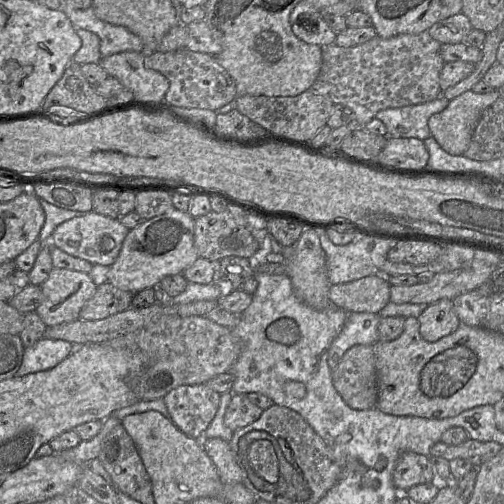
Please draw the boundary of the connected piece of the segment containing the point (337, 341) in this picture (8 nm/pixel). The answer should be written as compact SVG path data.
M348 313L343 328L332 341L328 350L328 365L332 371L337 367L343 355L355 345L374 345L379 341L379 314Z

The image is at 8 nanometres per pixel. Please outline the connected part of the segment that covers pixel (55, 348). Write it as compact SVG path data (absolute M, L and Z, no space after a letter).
M40 338L32 346L25 348L23 360L15 376L52 369L67 358L76 347L61 339Z

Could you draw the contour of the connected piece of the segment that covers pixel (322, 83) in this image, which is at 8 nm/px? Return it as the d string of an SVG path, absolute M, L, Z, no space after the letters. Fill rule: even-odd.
M427 31L419 34L400 34L386 39L376 36L353 47L340 47L335 43L321 47L322 66L311 89L330 99L334 104L348 107L353 112L357 126L365 126L381 110L422 104L441 95L439 76L445 62L440 55L441 44Z

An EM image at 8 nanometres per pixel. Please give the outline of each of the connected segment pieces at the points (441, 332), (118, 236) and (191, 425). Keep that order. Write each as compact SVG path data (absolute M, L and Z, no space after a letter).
M450 299L429 304L418 317L418 321L421 337L431 343L455 332L460 325L453 301Z
M90 211L59 224L52 233L50 244L92 264L111 266L118 257L128 232L129 229L119 219Z
M204 383L178 386L163 400L178 429L195 440L201 440L218 411L220 397L221 394Z

